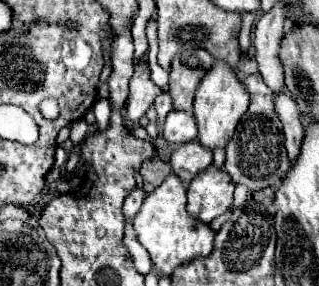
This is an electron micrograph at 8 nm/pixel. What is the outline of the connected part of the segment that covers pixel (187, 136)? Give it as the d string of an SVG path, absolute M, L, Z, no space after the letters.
M170 111L168 117L166 117L162 135L172 145L188 143L190 139L196 139L198 137L198 127L196 127L194 115L188 113L188 111Z

